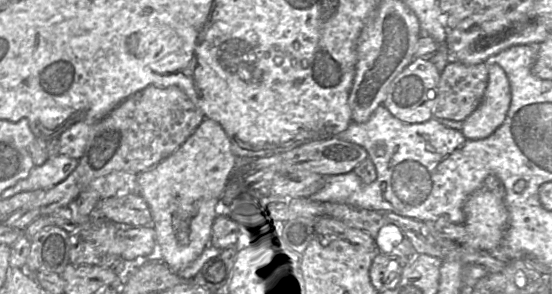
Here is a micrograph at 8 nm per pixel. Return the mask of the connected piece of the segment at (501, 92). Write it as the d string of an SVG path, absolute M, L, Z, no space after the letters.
M497 64L488 66L488 84L481 104L463 122L462 134L469 140L491 136L505 121L511 104L509 80Z

